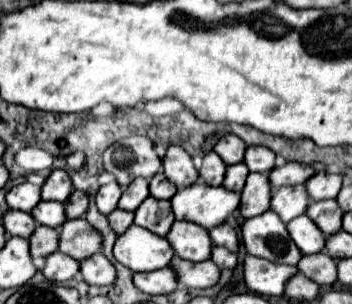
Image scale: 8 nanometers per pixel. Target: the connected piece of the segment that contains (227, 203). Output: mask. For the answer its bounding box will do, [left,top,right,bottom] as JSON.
[171,182,241,230]

